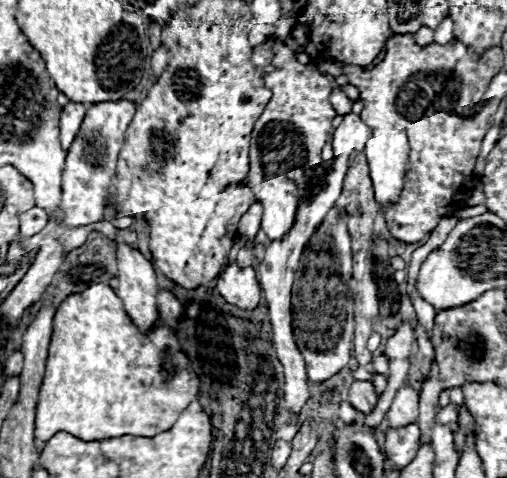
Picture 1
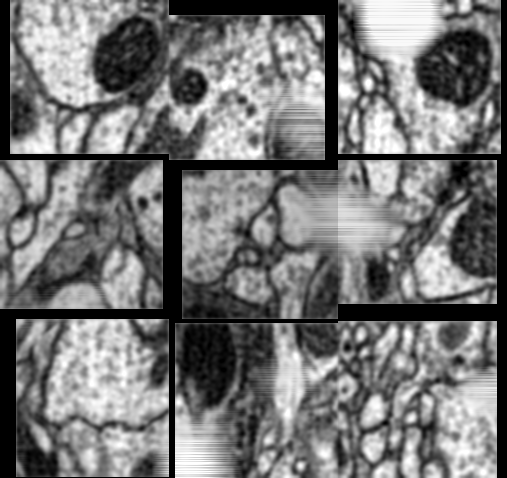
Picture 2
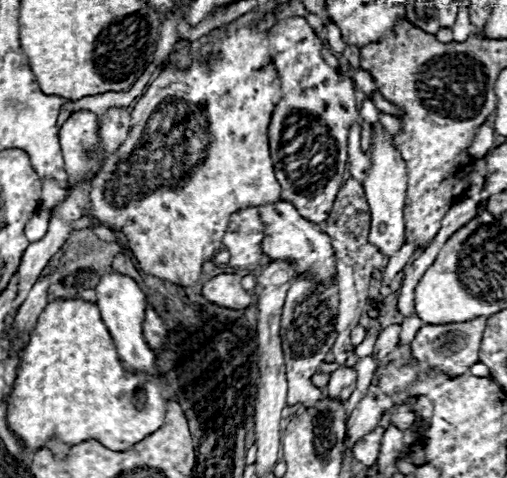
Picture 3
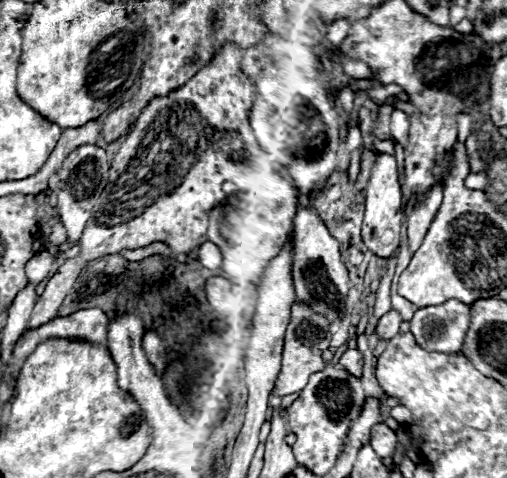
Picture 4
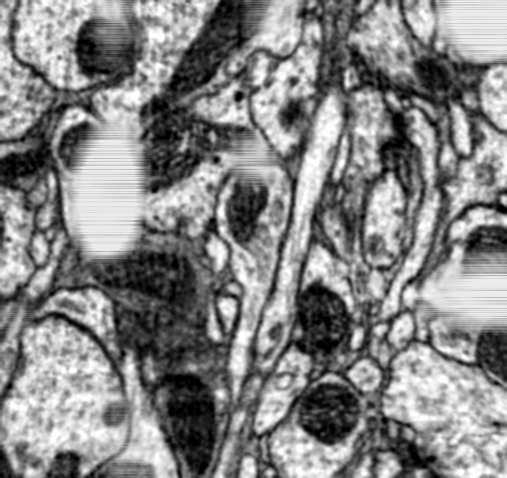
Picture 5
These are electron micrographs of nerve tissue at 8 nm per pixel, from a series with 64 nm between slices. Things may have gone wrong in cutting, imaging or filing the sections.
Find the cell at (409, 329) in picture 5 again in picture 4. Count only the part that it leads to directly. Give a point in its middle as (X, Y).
(389, 325)

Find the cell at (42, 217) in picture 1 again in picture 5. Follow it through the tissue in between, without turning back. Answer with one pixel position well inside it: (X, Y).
(39, 248)

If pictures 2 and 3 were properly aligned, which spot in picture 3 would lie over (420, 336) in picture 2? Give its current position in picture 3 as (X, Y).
(417, 342)

